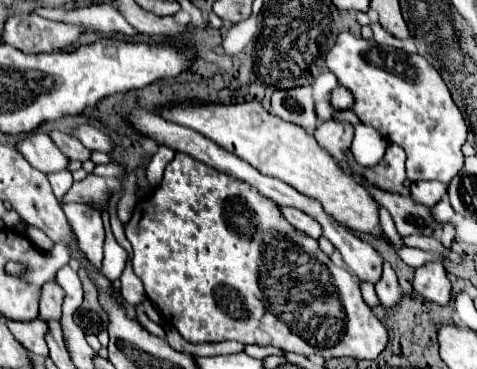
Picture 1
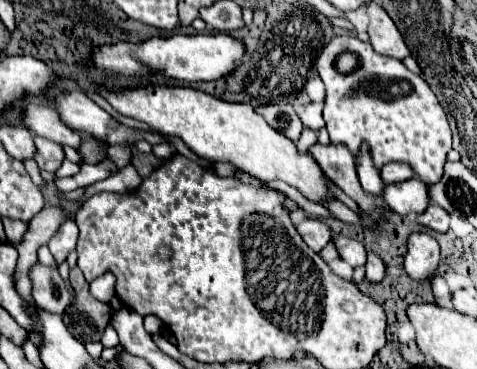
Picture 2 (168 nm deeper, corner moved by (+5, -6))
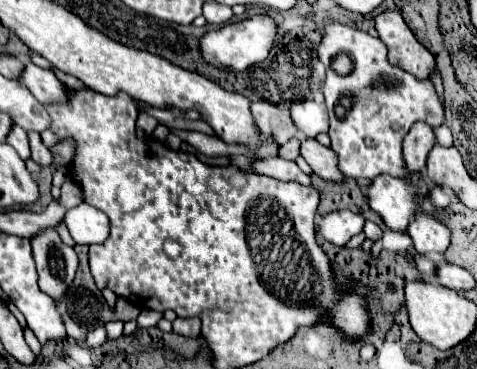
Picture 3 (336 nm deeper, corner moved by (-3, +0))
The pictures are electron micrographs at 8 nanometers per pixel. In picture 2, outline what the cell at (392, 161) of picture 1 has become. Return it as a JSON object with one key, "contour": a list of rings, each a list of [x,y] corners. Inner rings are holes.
{"contour":[[[388,163],[388,165],[382,167],[380,175],[382,175],[382,181],[384,183],[398,183],[398,181],[412,179],[414,177],[414,171],[406,163]]]}

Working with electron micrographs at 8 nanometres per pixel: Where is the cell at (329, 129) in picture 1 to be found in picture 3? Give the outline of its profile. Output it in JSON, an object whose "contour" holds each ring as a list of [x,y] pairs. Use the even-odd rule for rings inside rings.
{"contour":[[[302,139],[300,153],[318,177],[326,181],[334,181],[334,183],[344,181],[344,175],[340,175],[336,151],[332,147],[320,145],[316,139]]]}

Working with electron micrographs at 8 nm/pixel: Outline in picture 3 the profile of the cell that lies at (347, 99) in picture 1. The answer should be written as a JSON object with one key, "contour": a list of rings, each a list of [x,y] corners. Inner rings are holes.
{"contour":[[[302,101],[290,107],[292,119],[306,137],[316,137],[318,133],[327,132],[329,117],[324,102]]]}

